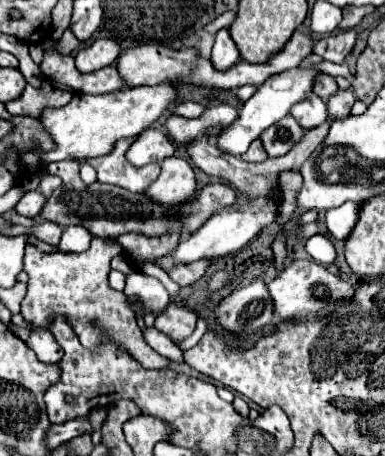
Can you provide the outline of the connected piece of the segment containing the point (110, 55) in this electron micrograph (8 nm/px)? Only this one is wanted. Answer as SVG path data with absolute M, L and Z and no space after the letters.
M99 38L91 46L87 46L87 48L77 52L75 66L81 72L93 72L93 70L99 70L103 66L113 64L115 58L119 56L119 52L121 52L121 48L113 40Z

